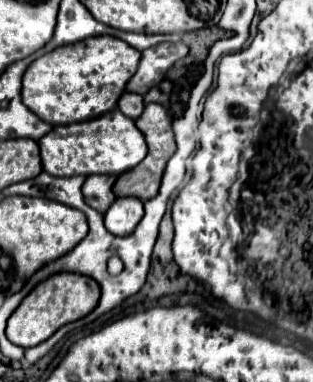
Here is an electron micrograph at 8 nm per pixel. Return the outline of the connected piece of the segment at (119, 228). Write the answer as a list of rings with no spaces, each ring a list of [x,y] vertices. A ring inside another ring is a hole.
[[[122,197],[122,199],[116,199],[110,205],[110,211],[104,213],[104,225],[112,235],[126,237],[136,229],[142,215],[144,215],[144,207],[140,199]]]

